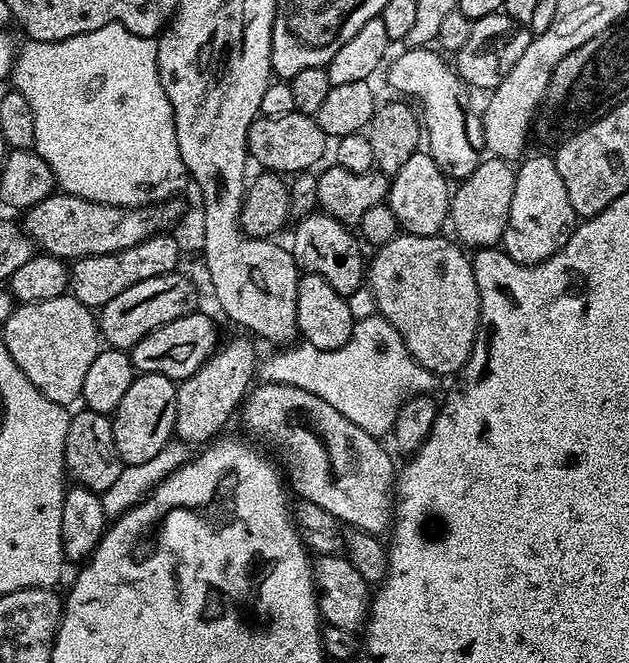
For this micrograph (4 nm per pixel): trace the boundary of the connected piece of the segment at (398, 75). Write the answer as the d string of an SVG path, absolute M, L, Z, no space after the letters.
M428 46L404 50L404 53L392 65L391 63L387 65L387 68L389 67L388 84L396 91L393 93L404 98L411 98L418 105L422 113L422 128L426 133L427 151L432 153L434 162L438 162L445 176L459 182L465 180L479 166L482 153L474 152L478 142L472 142L472 138L468 136L470 116L464 104L456 96L458 88L462 87L458 84L465 84L465 82L456 73L455 67L449 61L448 64L444 61L447 59L439 51L431 52L432 50Z

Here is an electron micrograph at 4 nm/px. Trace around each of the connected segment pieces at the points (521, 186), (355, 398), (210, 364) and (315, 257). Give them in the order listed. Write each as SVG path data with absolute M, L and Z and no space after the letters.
M551 155L530 156L521 159L516 168L514 198L510 201L510 218L502 241L502 250L519 264L541 264L543 260L549 260L551 256L558 254L558 250L566 246L578 223L574 206L570 206L570 194L566 194L566 182L562 182L562 174L558 174L555 159Z
M379 314L355 321L346 346L338 346L338 350L318 350L318 346L296 342L283 350L273 352L276 353L262 364L262 376L267 383L298 386L298 390L318 394L322 402L334 406L334 410L350 418L354 426L362 426L362 430L377 438L387 437L391 433L400 414L400 408L404 404L414 396L435 393L438 384L437 376L423 368L410 354L410 350L406 350L406 342L402 342L402 334L398 334L398 330L394 330L394 326L390 326L390 322L386 322L386 318Z
M247 335L232 336L221 343L210 359L190 378L179 381L176 386L176 430L175 439L188 444L207 445L221 435L232 415L237 415L254 381L258 376L256 348Z
M319 210L299 217L297 224L300 225L292 236L292 244L290 243L297 268L326 278L326 282L330 282L338 294L346 298L352 297L366 280L366 256L360 253L362 244L357 233L349 225L338 222L333 216Z

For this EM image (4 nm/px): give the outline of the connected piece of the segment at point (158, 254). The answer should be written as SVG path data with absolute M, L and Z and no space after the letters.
M172 234L151 236L136 246L130 246L126 250L118 250L114 254L98 254L87 256L81 260L73 260L68 274L68 287L70 294L82 306L93 310L99 310L111 302L122 290L130 290L130 286L138 282L146 282L146 278L158 278L167 272L175 272L180 265L180 244Z

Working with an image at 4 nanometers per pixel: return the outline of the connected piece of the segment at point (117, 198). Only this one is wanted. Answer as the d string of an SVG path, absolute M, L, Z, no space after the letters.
M107 24L98 30L90 30L86 34L78 34L65 40L54 42L33 40L25 45L25 48L23 45L17 51L16 63L12 65L10 84L15 91L26 98L26 102L30 102L30 110L34 110L34 134L36 135L34 151L44 159L46 166L50 166L61 193L119 208L138 208L145 204L155 204L179 197L181 195L179 192L184 187L189 187L190 177L182 162L182 154L178 154L178 134L174 130L174 114L170 106L170 98L166 98L166 90L162 90L162 82L158 74L155 39L134 34L123 28L121 24Z

